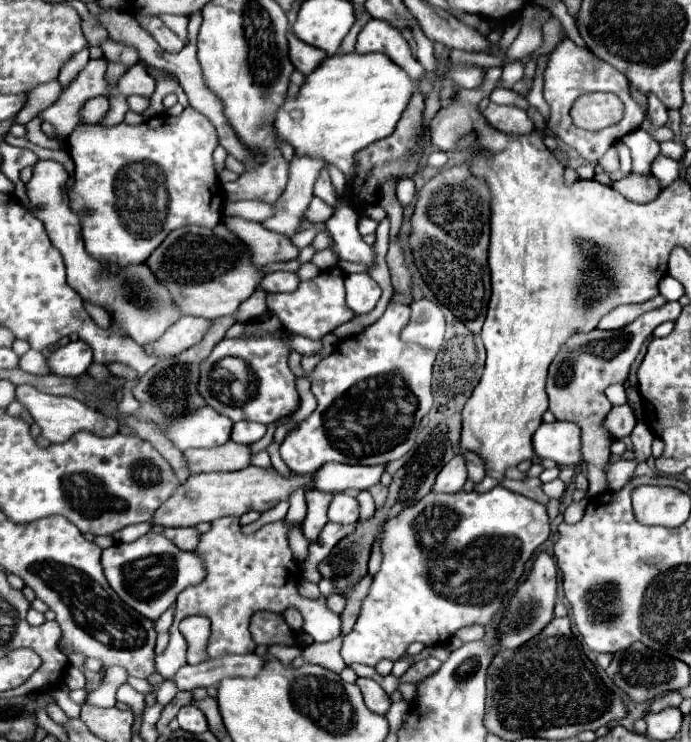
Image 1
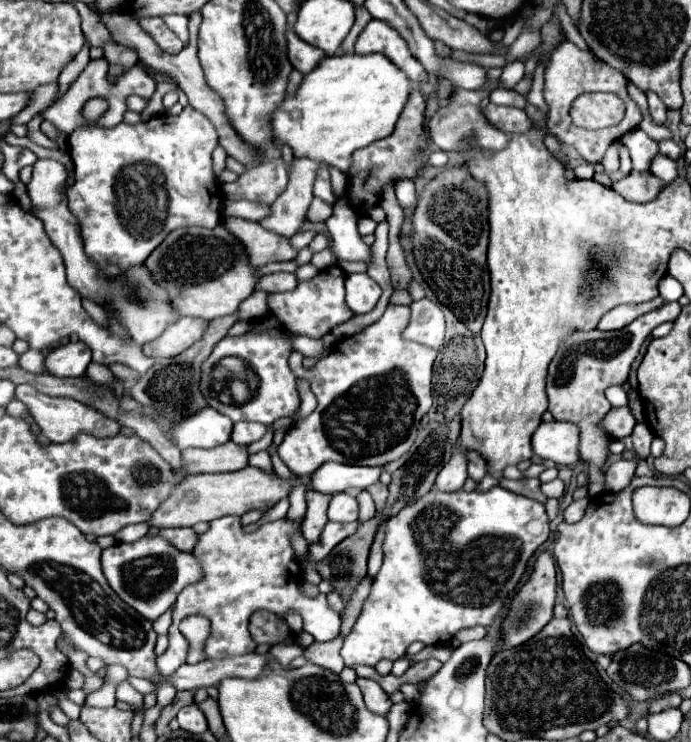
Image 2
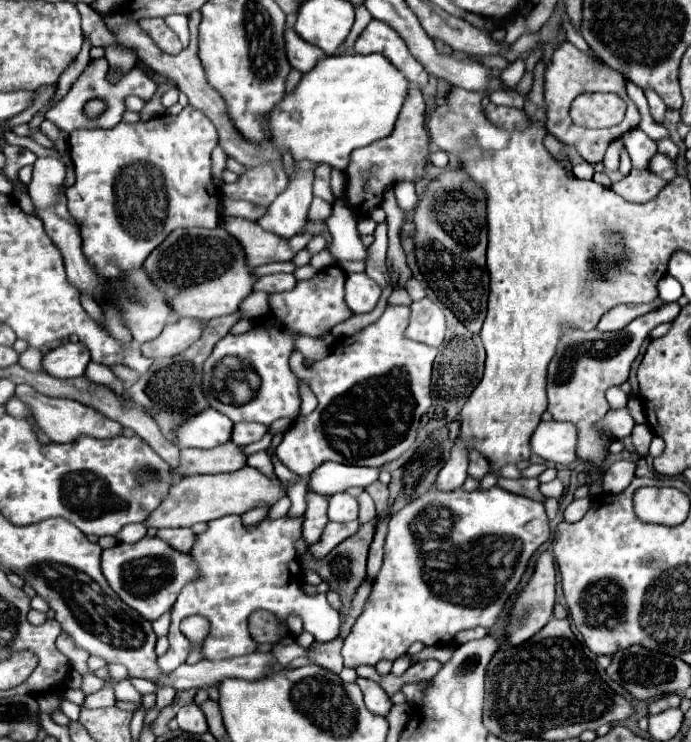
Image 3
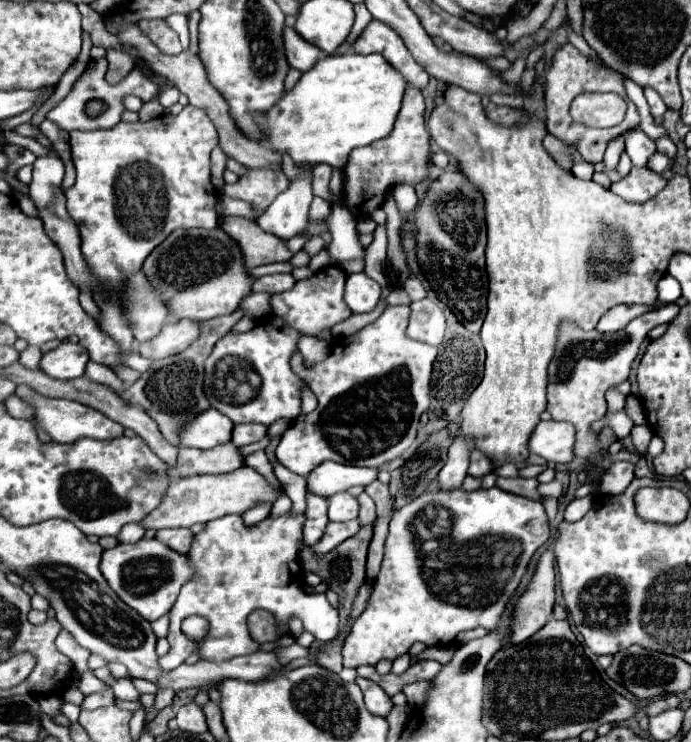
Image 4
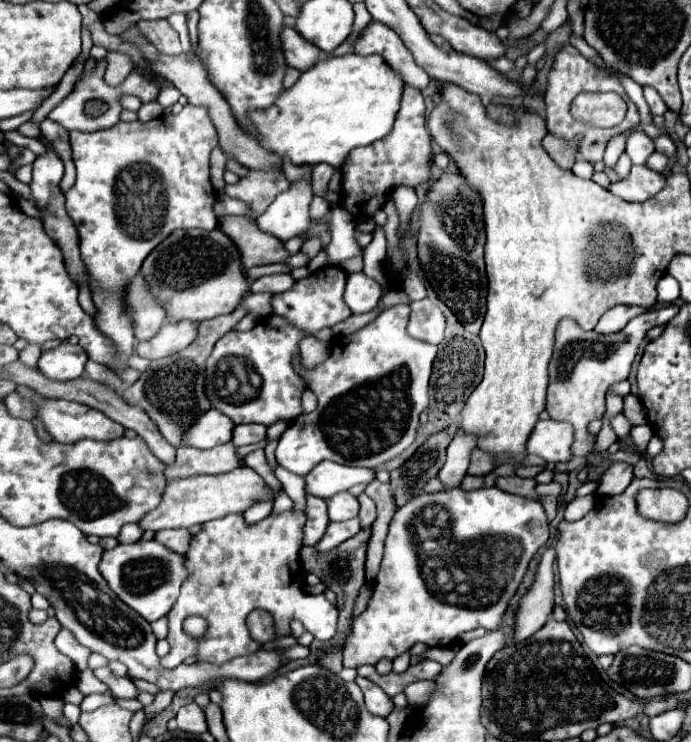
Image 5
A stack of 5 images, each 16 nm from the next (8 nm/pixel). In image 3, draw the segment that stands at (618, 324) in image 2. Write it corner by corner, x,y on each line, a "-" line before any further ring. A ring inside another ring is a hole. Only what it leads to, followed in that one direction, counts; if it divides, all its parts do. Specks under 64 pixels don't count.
656,300
652,304
630,304
630,306
616,306
612,310
608,310
602,320
598,322
598,330
600,332
616,332
616,330
622,330
628,322
632,322
636,316
640,314
646,314
654,308
658,308
662,302

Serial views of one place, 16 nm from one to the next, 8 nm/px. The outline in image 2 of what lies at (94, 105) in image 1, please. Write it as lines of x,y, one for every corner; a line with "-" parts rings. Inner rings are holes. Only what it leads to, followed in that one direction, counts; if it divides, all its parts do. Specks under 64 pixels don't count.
92,98
92,100
88,100
88,102
86,102
86,106
84,106
82,114
86,116
86,120
94,122
94,120
98,120
98,118
106,112
106,108
108,108
108,104
106,104
106,100
104,100
104,98

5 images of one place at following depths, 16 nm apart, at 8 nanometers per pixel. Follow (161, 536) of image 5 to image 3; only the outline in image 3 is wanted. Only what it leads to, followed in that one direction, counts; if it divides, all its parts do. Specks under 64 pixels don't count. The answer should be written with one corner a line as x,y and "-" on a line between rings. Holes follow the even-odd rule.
174,528
174,530
158,530
156,534
160,540
164,540
168,546
172,546
178,552
188,552
192,548
194,532
190,528

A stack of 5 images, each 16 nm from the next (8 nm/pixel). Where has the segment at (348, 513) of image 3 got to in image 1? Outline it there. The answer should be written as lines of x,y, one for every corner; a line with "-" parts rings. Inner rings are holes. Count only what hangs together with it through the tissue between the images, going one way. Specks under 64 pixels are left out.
338,492
334,494
330,508
328,508
328,518
332,522
342,522
342,524
350,524
358,520
358,500
346,492

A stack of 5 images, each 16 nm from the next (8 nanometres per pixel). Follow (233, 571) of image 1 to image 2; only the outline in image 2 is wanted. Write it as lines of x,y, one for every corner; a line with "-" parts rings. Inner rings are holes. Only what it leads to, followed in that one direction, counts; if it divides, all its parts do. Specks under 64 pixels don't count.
224,516
210,522
210,528
198,536
196,548
192,550
192,554
200,560
202,580
188,584
178,594
168,632
170,646
162,656
156,658
164,676
170,676
180,664
186,662
190,644
178,630
178,624
182,618
192,614
206,616
212,622
206,644
206,656
210,660
256,650
256,642
248,634
248,618
256,610
274,612
282,620
288,612
298,612
304,620
304,630
310,632
316,642
328,642
340,634
340,614
328,606
326,596
308,598
300,592
304,574
292,548
292,538
300,532
300,526
302,520
280,518
274,522
264,522
254,532
244,532
238,516

